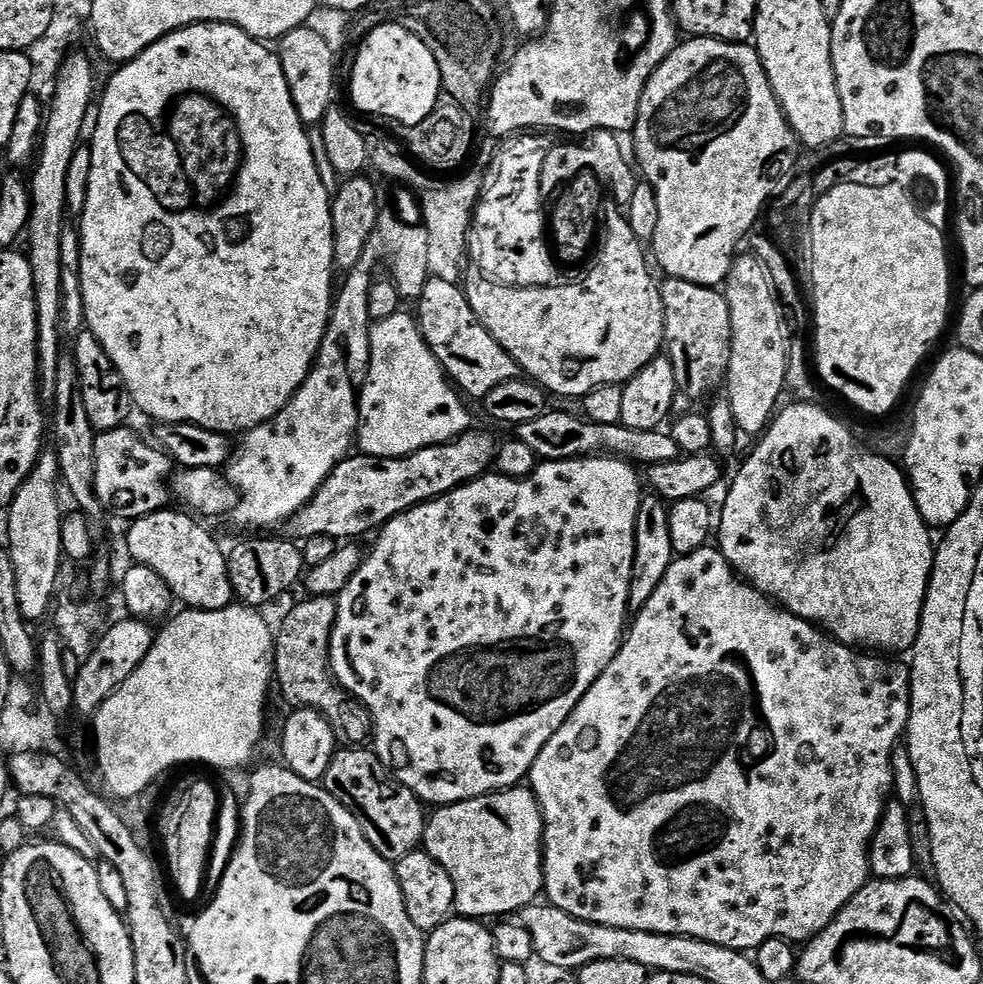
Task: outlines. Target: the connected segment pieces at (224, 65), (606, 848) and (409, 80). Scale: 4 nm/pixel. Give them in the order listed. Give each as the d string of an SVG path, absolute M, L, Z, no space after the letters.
M191 24L189 28L179 28L171 32L169 36L163 36L158 42L154 42L149 48L144 48L142 54L138 54L133 60L121 63L120 68L112 76L108 89L103 92L98 100L98 112L100 117L96 120L96 129L92 132L92 165L90 166L90 186L86 194L86 206L79 213L78 229L80 234L81 248L81 292L82 302L85 304L84 323L87 331L102 342L102 350L110 354L110 360L122 374L126 386L132 395L132 403L137 409L140 408L152 420L161 420L164 426L174 424L193 424L202 426L206 430L223 432L225 434L243 434L249 432L254 426L266 422L277 416L290 402L290 398L306 382L316 356L320 353L320 344L324 340L324 331L328 329L328 317L332 315L334 303L334 284L332 288L332 272L334 273L334 230L332 229L332 196L327 187L319 178L318 167L314 162L314 154L311 153L308 128L298 118L298 110L294 110L294 102L290 98L290 86L286 86L286 74L282 74L279 55L272 52L267 43L256 40L242 29L233 24Z
M705 546L689 556L676 556L670 570L666 570L666 578L650 594L650 602L635 613L630 627L621 643L616 657L606 666L606 670L586 690L586 694L578 702L578 706L568 715L568 720L552 735L550 742L538 754L530 773L530 787L536 795L536 801L544 815L544 891L547 903L579 920L591 924L601 924L622 930L642 930L654 934L670 934L671 936L689 936L695 940L714 942L718 946L755 950L767 940L786 940L789 942L808 942L819 935L824 928L830 926L835 916L847 906L852 898L870 880L868 866L868 847L872 844L872 835L880 825L880 817L886 807L884 795L892 784L892 755L896 752L896 743L901 743L908 730L908 715L912 701L912 673L907 663L899 664L899 659L885 658L880 654L869 654L864 650L842 644L825 634L817 625L798 618L792 612L785 612L767 596L757 592L751 584L745 582L734 571L727 558L715 547Z
M386 22L382 27L373 28L367 33L359 48L360 53L352 64L352 104L358 111L365 112L368 116L393 120L396 126L414 126L435 110L442 99L440 71L438 62L434 62L434 54L430 54L426 42L422 42L402 26Z

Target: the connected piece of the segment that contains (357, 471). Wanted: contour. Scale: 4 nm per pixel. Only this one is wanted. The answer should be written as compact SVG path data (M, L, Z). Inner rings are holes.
M466 431L457 440L451 440L445 444L435 444L409 456L378 458L363 454L349 455L329 474L326 482L320 487L318 494L314 494L310 503L297 516L292 517L290 527L292 527L293 533L291 532L291 535L296 538L301 538L300 536L329 536L330 539L336 540L335 542L348 542L353 538L360 538L356 536L366 535L367 532L375 533L383 528L389 520L393 520L395 516L414 506L438 498L442 494L460 487L461 484L469 484L470 481L485 475L496 463L498 440L495 440L488 432L476 431Z

